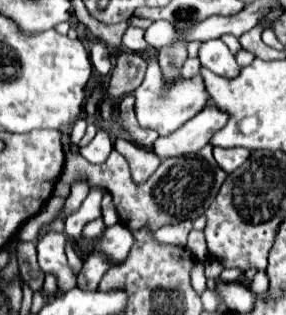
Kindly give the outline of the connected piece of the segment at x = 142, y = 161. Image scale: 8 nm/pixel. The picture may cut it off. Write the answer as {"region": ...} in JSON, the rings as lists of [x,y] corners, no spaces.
{"region":[[[117,139],[115,149],[127,159],[133,183],[145,183],[161,163],[159,157],[151,149],[139,147],[127,139]]]}

